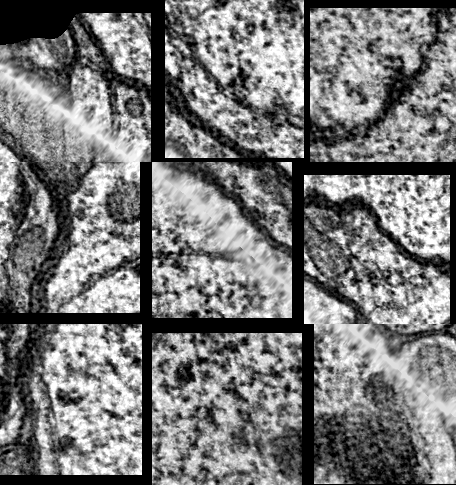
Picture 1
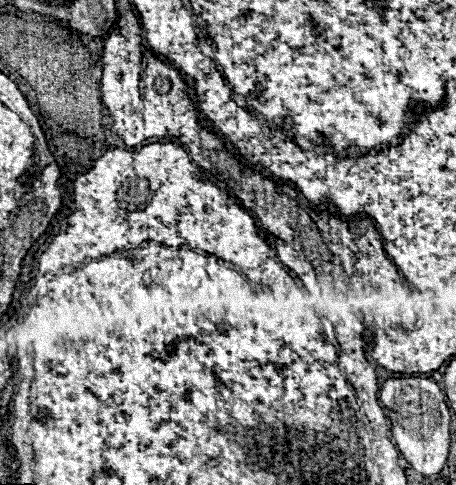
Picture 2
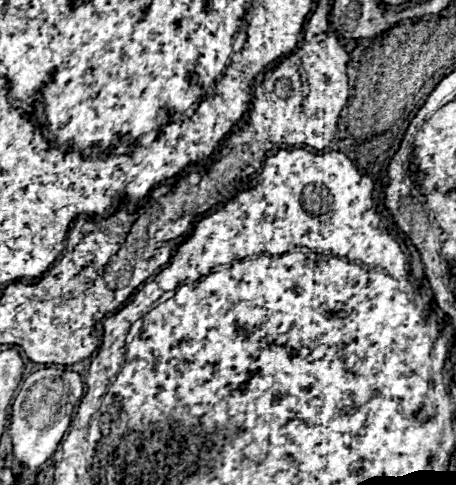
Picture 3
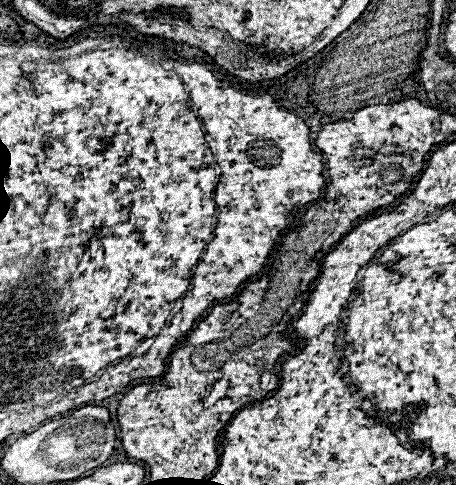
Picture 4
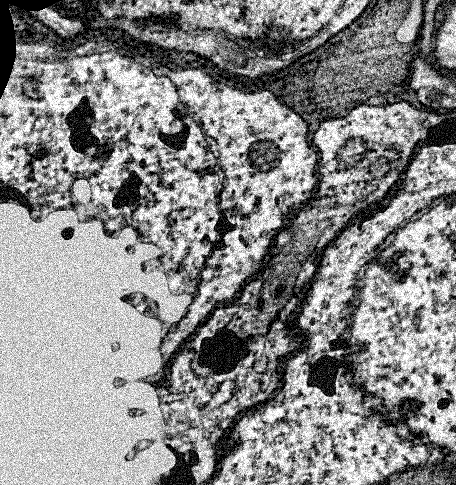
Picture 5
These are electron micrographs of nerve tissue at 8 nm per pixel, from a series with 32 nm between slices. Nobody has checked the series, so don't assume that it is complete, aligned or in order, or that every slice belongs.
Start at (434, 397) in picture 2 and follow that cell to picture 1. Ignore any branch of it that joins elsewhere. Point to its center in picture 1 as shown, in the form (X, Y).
(446, 380)

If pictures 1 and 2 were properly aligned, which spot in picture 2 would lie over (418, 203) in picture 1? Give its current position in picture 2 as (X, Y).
(427, 234)

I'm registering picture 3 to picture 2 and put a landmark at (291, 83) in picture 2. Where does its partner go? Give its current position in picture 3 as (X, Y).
(164, 71)

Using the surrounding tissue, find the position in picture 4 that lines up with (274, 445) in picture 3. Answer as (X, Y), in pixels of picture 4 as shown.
(26, 221)

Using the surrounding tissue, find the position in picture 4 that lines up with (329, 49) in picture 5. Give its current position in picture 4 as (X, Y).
(327, 53)

